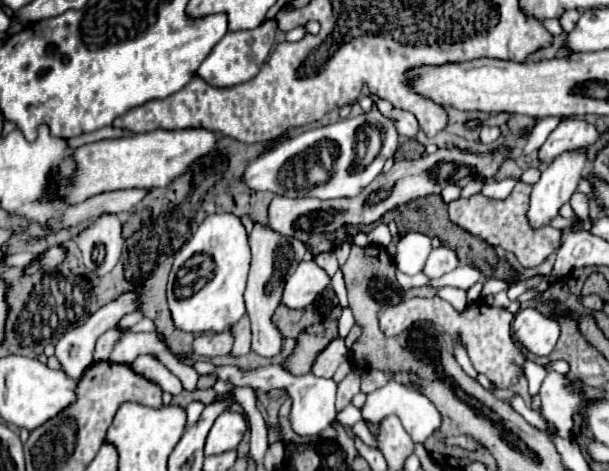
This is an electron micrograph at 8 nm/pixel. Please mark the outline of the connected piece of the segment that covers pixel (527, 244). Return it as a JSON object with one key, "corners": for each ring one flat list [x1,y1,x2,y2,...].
{"corners":[[518,181,514,191,504,201,494,201,484,195,474,195,468,199,458,199,448,205,450,221,466,229,468,233,484,239,492,247,502,247,506,251,512,251,518,261,524,267,536,267,540,265,554,249,560,247,562,233,550,225,546,227,530,227,530,221,526,219,526,207,530,205,530,185]]}

